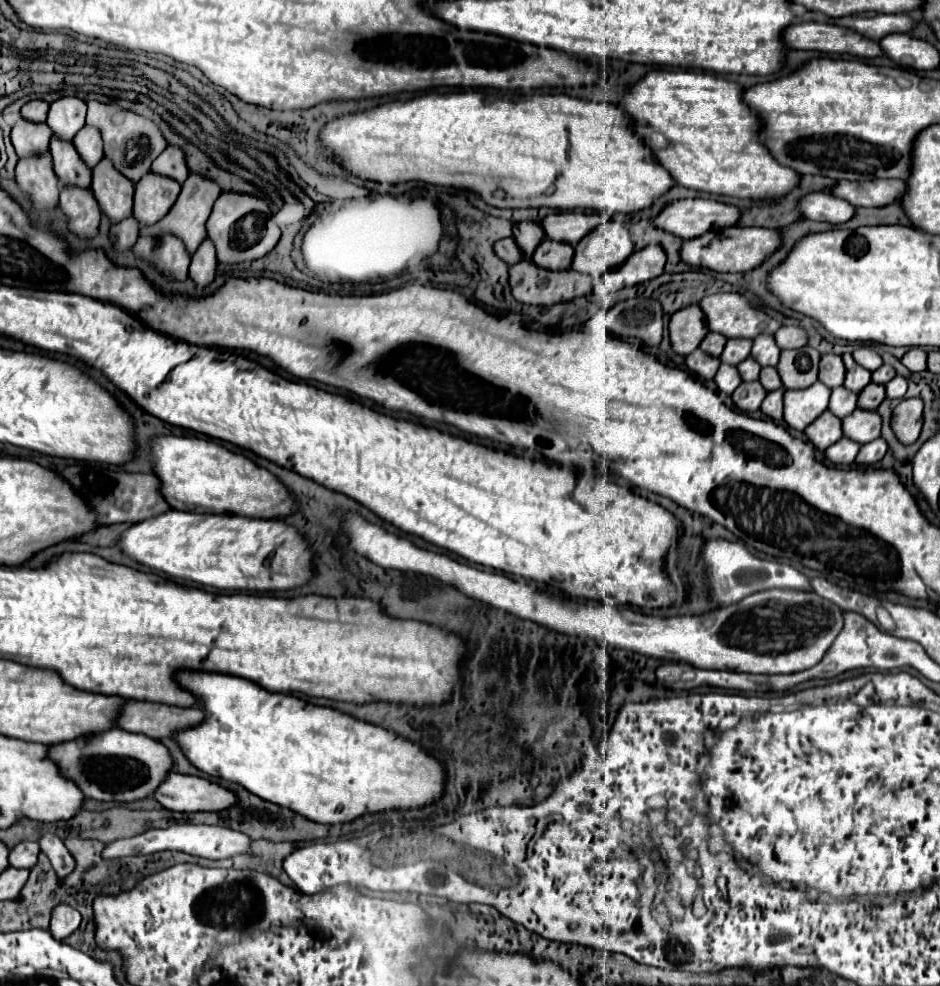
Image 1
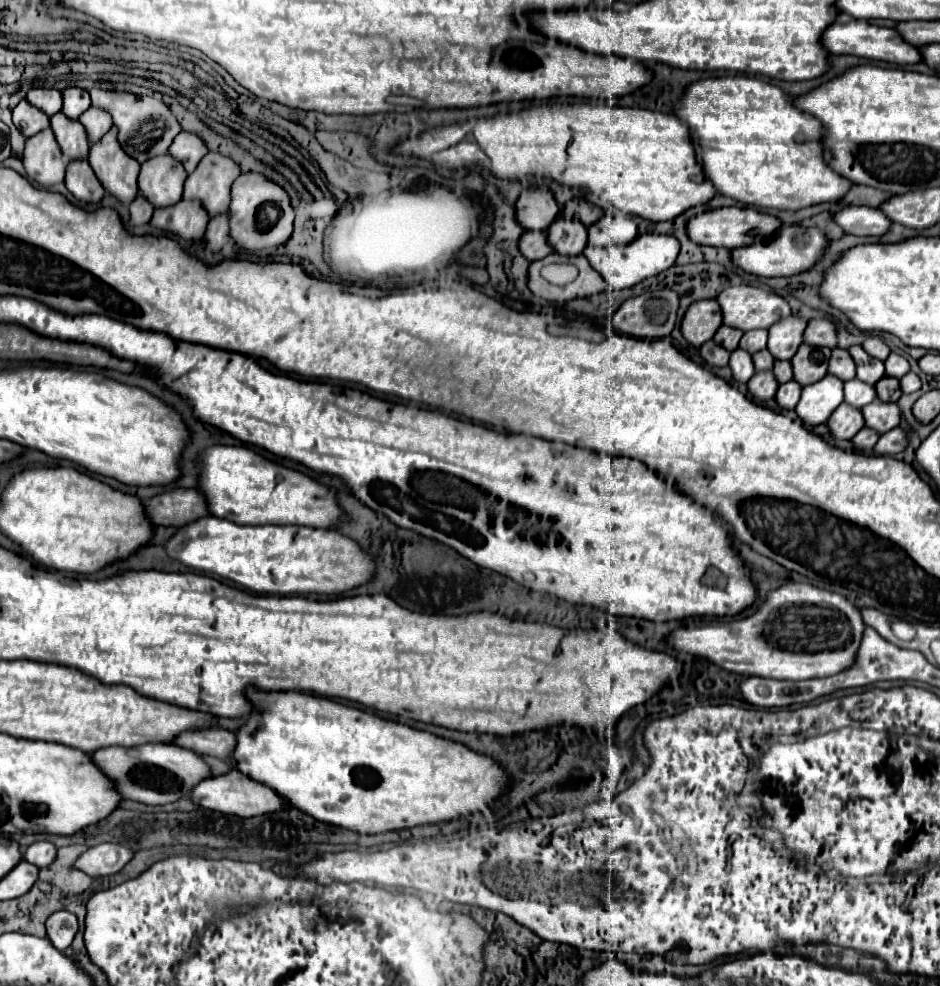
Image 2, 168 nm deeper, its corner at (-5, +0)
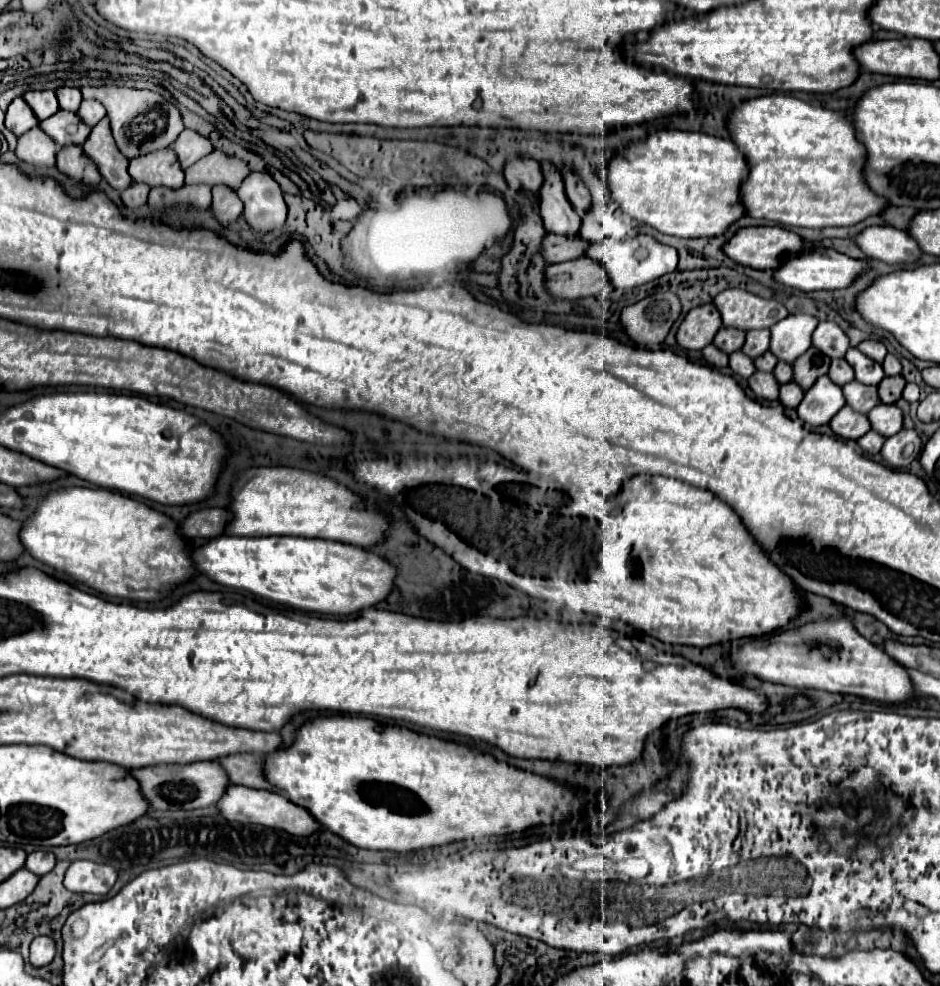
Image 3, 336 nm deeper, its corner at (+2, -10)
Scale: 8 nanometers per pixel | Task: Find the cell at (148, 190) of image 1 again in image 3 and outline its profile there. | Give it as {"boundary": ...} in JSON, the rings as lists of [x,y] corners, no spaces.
{"boundary":[[[171,148],[155,150],[145,156],[137,156],[129,162],[129,174],[133,182],[145,182],[151,188],[169,186],[179,188],[183,184],[183,170],[177,154]]]}

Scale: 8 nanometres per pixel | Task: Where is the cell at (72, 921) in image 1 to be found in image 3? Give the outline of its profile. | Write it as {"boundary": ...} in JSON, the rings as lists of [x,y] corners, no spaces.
{"boundary":[[[37,936],[33,942],[31,942],[31,952],[29,952],[29,964],[35,966],[35,968],[41,968],[41,966],[47,966],[53,958],[55,958],[55,942],[53,938],[49,936]]]}

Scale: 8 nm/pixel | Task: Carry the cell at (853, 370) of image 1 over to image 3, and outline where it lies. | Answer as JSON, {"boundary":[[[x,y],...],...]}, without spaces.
{"boundary":[[[849,348],[847,350],[847,356],[845,360],[853,366],[855,370],[855,378],[859,382],[865,382],[865,384],[879,384],[885,374],[883,374],[883,366],[879,362],[873,362],[871,358],[867,358],[863,352],[859,352],[857,348]]]}

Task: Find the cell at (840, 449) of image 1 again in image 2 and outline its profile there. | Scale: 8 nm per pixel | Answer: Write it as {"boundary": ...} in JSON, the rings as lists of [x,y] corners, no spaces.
{"boundary":[[[862,428],[854,438],[852,438],[852,444],[856,450],[860,452],[870,452],[874,448],[878,440],[878,434],[876,432],[870,432],[870,428]]]}

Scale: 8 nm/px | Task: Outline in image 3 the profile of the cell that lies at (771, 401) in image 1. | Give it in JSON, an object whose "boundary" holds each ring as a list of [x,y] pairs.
{"boundary":[[[787,382],[787,384],[781,384],[781,394],[779,394],[779,400],[787,406],[787,408],[797,408],[799,402],[803,400],[805,392],[801,390],[801,386],[797,386],[797,382]]]}

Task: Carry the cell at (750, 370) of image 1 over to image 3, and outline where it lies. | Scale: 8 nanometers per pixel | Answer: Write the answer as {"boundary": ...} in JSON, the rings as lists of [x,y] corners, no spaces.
{"boundary":[[[771,352],[761,354],[761,358],[755,358],[755,366],[757,366],[757,370],[763,370],[763,372],[773,372],[773,368],[775,368],[777,362],[779,362],[777,356],[771,354]]]}

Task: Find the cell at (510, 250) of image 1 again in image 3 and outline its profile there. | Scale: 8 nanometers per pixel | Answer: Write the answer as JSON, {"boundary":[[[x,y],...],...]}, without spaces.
{"boundary":[[[549,234],[543,242],[543,254],[549,264],[555,262],[565,262],[565,260],[575,260],[585,256],[589,242],[585,242],[579,234],[575,236],[559,236],[559,234]]]}

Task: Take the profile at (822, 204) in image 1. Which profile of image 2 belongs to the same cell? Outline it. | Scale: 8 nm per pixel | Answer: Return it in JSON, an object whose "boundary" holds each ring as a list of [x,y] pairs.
{"boundary":[[[844,206],[832,218],[844,232],[856,236],[882,236],[890,226],[890,220],[870,206]]]}

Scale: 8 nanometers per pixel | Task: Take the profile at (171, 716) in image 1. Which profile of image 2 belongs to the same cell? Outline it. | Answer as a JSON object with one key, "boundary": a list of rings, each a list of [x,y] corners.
{"boundary":[[[208,726],[208,728],[190,728],[174,736],[172,744],[194,750],[198,754],[210,754],[220,760],[228,760],[230,750],[234,748],[234,732],[222,726]]]}

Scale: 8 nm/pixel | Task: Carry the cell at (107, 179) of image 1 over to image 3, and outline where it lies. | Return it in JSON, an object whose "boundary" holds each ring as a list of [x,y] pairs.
{"boundary":[[[105,116],[103,120],[99,120],[91,134],[87,136],[83,150],[89,158],[95,160],[101,176],[115,188],[115,190],[125,190],[131,184],[131,178],[127,174],[127,166],[129,160],[119,152],[113,136],[111,136],[111,128],[109,128],[109,118]]]}

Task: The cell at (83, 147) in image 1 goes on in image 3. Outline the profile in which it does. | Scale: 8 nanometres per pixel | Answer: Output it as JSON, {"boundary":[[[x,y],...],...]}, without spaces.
{"boundary":[[[83,100],[77,114],[83,118],[83,122],[87,122],[89,126],[95,126],[105,116],[105,108],[97,100]]]}

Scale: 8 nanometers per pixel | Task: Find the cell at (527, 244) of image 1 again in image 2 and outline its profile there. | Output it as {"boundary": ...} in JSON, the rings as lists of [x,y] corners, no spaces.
{"boundary":[[[526,190],[516,202],[516,222],[524,230],[546,232],[560,214],[560,208],[550,190]]]}

